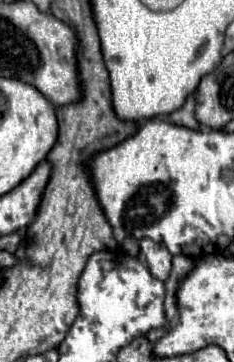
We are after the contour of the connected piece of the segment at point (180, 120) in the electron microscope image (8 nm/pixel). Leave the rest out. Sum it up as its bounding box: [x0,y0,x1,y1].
[171,95,199,129]

